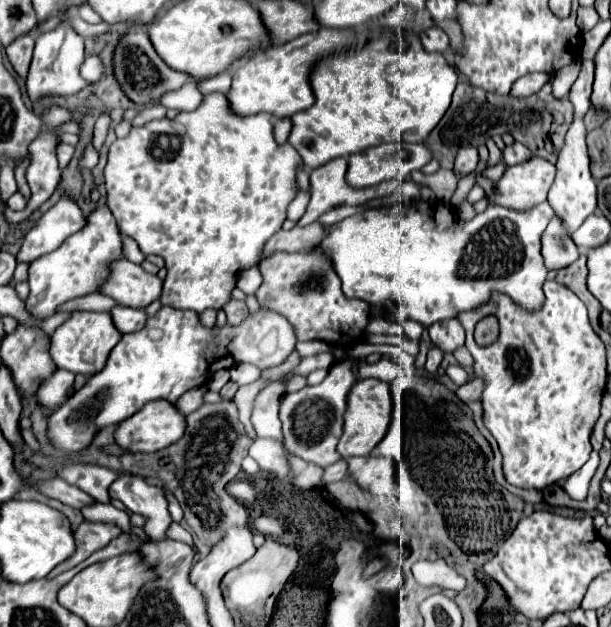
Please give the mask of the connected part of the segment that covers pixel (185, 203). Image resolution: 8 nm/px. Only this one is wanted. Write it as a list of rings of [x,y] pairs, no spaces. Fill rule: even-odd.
[[[212,92],[204,96],[196,110],[180,112],[174,120],[162,118],[142,128],[132,128],[126,138],[110,146],[106,164],[108,208],[118,228],[134,238],[146,256],[156,254],[166,260],[168,274],[162,286],[162,304],[196,312],[204,312],[206,308],[222,310],[238,276],[258,264],[260,244],[282,228],[286,208],[298,192],[296,172],[304,162],[288,142],[278,144],[274,140],[270,120],[268,112],[238,116],[232,112],[226,94]],[[170,134],[180,134],[182,138],[182,146],[176,152],[166,152],[170,146],[160,144],[160,138]]]

